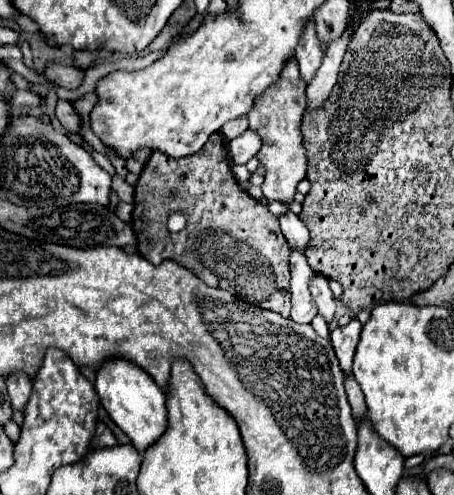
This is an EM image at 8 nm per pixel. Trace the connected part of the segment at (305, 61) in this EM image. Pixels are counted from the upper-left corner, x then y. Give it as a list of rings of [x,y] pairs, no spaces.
[[[310,19],[300,35],[300,41],[296,45],[294,57],[300,65],[300,75],[310,83],[310,79],[314,79],[314,73],[318,71],[318,65],[322,61],[322,43],[316,37],[316,29],[314,29],[314,19]]]

